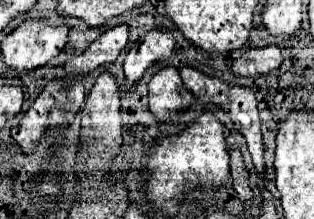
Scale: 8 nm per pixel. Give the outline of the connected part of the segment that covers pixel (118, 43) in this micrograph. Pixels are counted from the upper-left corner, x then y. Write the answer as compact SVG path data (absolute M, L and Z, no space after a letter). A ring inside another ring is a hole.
M117 24L109 30L105 30L89 48L77 56L75 60L65 62L65 72L67 74L89 74L101 64L115 62L119 52L127 46L129 40L129 26L127 24Z

